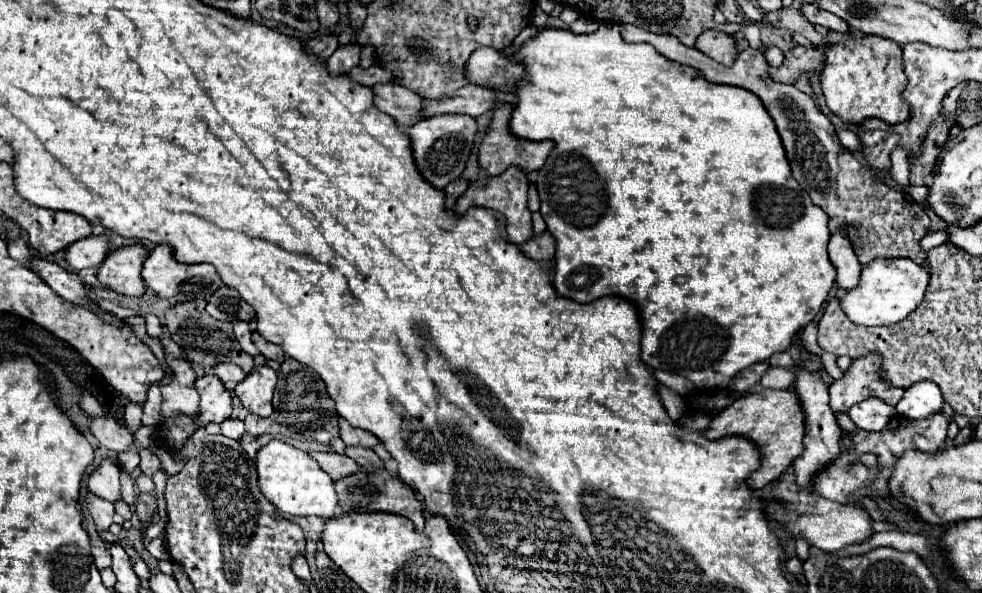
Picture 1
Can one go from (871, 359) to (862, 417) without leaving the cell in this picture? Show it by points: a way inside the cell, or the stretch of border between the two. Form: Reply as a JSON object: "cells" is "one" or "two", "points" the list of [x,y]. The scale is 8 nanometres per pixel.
{"cells":"two","points":[[848,413],[854,404],[858,404],[858,402],[862,402],[862,400],[872,396],[881,398],[886,404],[896,407]]}

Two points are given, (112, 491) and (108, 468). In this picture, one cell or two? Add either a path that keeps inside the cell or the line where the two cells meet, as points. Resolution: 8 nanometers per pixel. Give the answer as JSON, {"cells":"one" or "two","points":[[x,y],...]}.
{"cells":"one","points":[[114,480]]}

